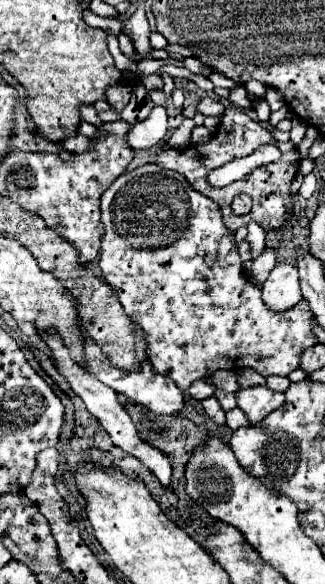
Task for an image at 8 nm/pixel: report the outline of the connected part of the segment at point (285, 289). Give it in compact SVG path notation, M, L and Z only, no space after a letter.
M277 264L263 286L263 302L273 312L291 310L303 300L299 288L299 274L295 266Z

